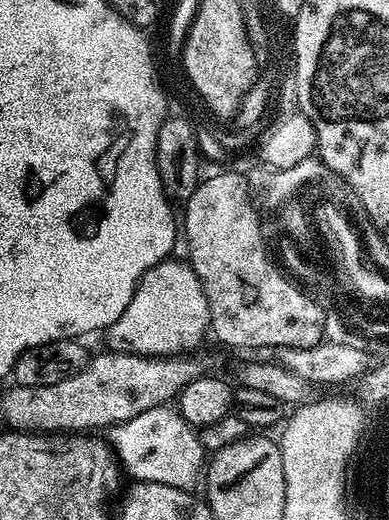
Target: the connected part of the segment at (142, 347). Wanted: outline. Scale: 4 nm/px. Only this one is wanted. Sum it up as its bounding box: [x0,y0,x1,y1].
[107,258,210,357]

